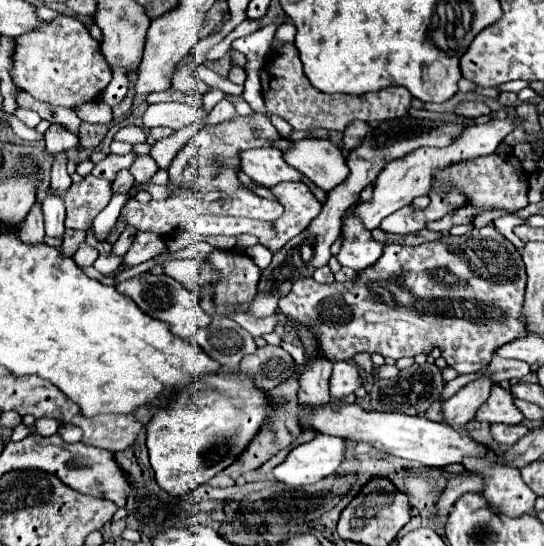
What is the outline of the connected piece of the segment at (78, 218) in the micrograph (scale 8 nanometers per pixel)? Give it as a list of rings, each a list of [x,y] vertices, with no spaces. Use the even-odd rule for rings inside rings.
[[[94,175],[84,177],[80,185],[72,185],[64,195],[66,203],[66,227],[88,229],[92,219],[109,203],[112,182]]]

